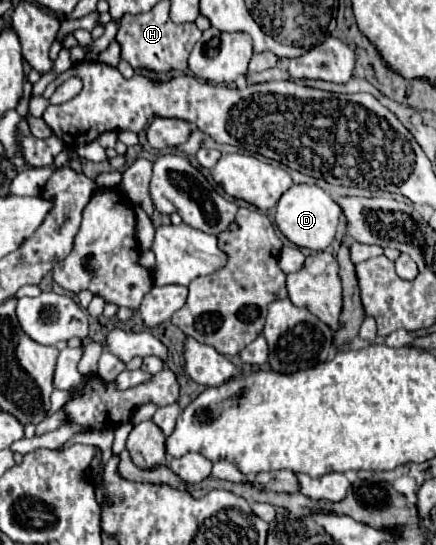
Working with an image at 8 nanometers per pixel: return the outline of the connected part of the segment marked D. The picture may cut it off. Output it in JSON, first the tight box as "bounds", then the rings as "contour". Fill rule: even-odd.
{"bounds":[275,184,341,250],"contour":[[[293,184],[277,202],[275,222],[287,240],[291,240],[299,248],[309,250],[325,250],[335,238],[335,230],[341,218],[341,208],[331,200],[331,196],[319,186],[309,184]]]}

